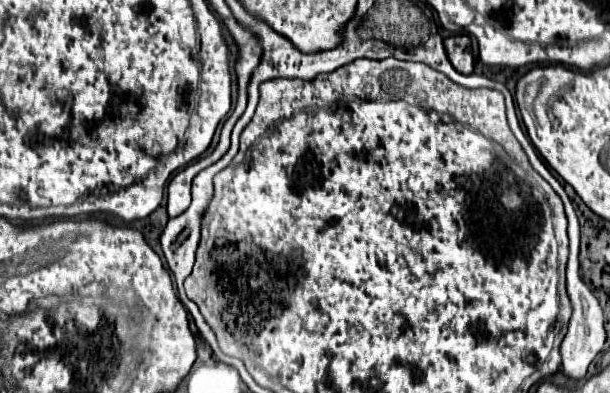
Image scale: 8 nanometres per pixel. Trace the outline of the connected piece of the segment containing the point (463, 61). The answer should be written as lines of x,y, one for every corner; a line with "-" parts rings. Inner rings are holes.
457,34
457,36
445,38
445,50
457,72
463,72
463,74
473,72
471,38
467,34

